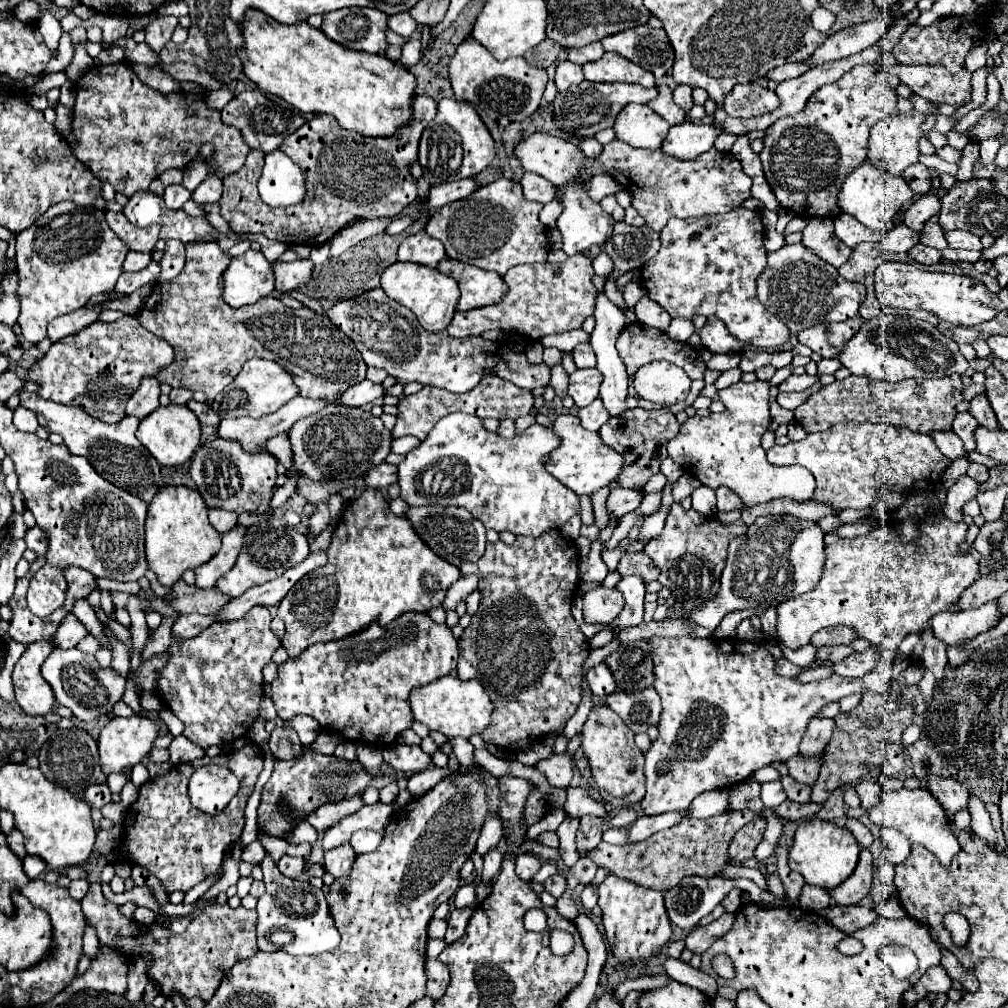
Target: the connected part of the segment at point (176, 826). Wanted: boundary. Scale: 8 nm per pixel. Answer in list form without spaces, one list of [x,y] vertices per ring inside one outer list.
[[[245,744],[231,754],[223,754],[223,764],[239,778],[241,788],[219,816],[205,814],[189,802],[189,766],[171,768],[163,776],[151,778],[141,786],[137,802],[133,802],[127,812],[125,838],[117,848],[117,854],[131,866],[143,866],[149,870],[161,882],[167,894],[171,894],[171,890],[187,892],[215,874],[221,868],[225,854],[241,836],[245,826],[245,804],[263,770],[263,750],[257,744]]]

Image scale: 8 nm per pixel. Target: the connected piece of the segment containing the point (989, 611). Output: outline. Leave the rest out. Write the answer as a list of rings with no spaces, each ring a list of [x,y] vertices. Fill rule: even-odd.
[[[989,602],[987,606],[965,610],[965,612],[947,612],[937,614],[933,626],[933,636],[947,646],[955,646],[961,642],[967,642],[975,638],[981,632],[987,632],[997,626],[999,622],[999,610],[995,610],[995,602]]]

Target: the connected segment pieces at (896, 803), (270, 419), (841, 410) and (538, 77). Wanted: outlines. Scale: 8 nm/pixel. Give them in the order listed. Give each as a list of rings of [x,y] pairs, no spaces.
[[[917,788],[917,790],[899,790],[899,792],[883,792],[881,800],[877,806],[871,808],[869,818],[873,824],[877,826],[887,826],[887,828],[895,828],[899,832],[903,832],[911,842],[917,842],[921,846],[925,846],[927,850],[931,850],[943,866],[951,864],[951,858],[959,852],[959,842],[955,838],[955,834],[951,834],[951,830],[947,828],[945,822],[949,822],[943,806],[931,796],[929,790]]]
[[[297,396],[291,402],[287,402],[281,410],[277,410],[275,414],[263,416],[259,420],[247,418],[247,416],[221,418],[219,428],[217,428],[217,438],[237,442],[237,444],[241,444],[243,452],[257,454],[259,450],[265,448],[269,438],[287,432],[295,420],[315,414],[315,410],[319,410],[319,406],[323,406],[323,402],[315,402],[311,398]]]
[[[953,374],[941,380],[907,380],[889,384],[883,380],[871,380],[867,376],[849,376],[845,380],[835,380],[813,394],[805,404],[795,410],[795,422],[801,424],[807,434],[823,432],[839,422],[889,422],[893,426],[907,428],[911,432],[933,434],[937,430],[951,432],[953,418],[957,414],[957,404],[963,402],[961,396],[961,376]]]
[[[473,38],[459,44],[449,62],[449,80],[457,98],[473,104],[473,108],[493,120],[507,118],[511,122],[521,122],[539,108],[543,90],[549,82],[547,72],[527,64],[525,58],[509,58],[507,62],[499,62]]]

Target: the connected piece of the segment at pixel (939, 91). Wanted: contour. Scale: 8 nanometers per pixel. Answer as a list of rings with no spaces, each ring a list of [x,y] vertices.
[[[883,66],[883,70],[895,74],[901,84],[909,86],[913,94],[919,94],[927,100],[945,102],[945,104],[967,104],[971,100],[971,72],[961,70],[951,76],[941,66]]]

